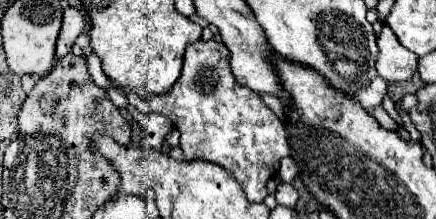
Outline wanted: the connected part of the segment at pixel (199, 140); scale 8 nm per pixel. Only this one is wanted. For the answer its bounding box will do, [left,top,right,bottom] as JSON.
[147,40,289,202]

